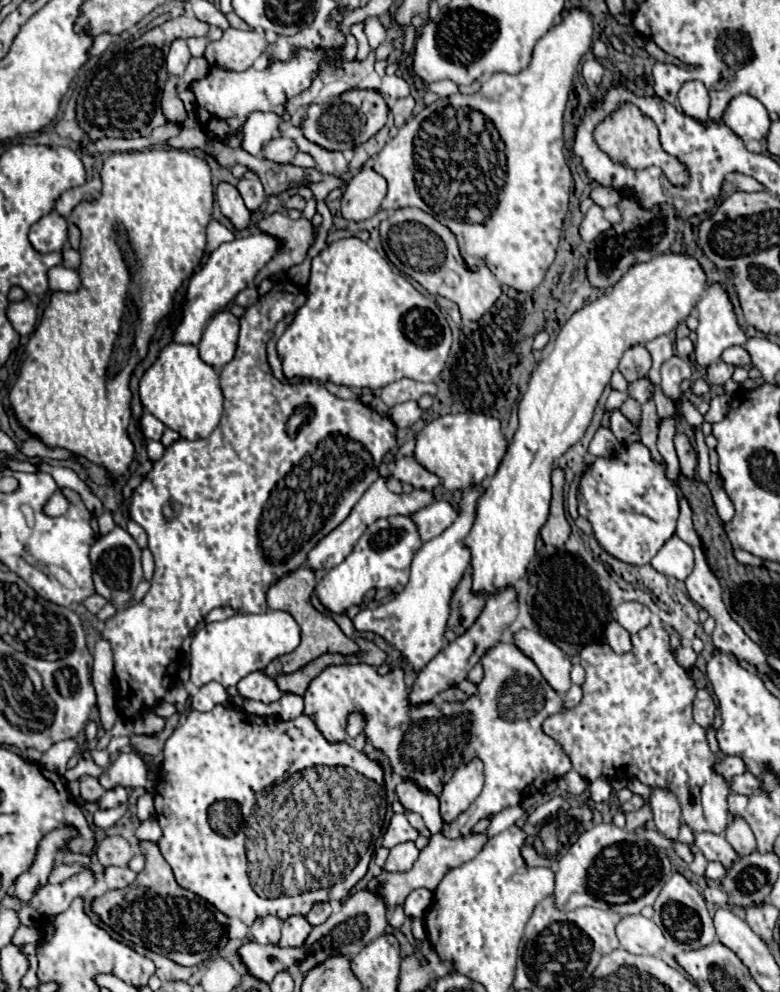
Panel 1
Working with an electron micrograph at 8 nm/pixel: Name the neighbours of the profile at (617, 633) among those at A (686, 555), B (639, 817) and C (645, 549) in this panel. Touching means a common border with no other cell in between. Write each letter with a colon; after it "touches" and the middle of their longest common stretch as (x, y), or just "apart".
A: apart
B: apart
C: apart

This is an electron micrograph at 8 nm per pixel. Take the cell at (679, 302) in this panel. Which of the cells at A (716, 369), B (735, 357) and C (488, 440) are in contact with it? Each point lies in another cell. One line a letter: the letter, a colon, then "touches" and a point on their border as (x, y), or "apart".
A: apart
B: apart
C: touches (499, 463)

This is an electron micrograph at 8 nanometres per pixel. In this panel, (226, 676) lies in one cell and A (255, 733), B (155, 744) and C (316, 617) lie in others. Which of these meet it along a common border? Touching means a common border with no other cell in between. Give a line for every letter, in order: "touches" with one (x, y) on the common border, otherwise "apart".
A: apart
B: apart
C: touches (299, 630)

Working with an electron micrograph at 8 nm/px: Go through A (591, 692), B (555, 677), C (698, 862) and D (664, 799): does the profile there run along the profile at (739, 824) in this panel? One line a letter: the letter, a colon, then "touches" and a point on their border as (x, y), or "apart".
A: touches (727, 824)
B: apart
C: apart
D: apart

